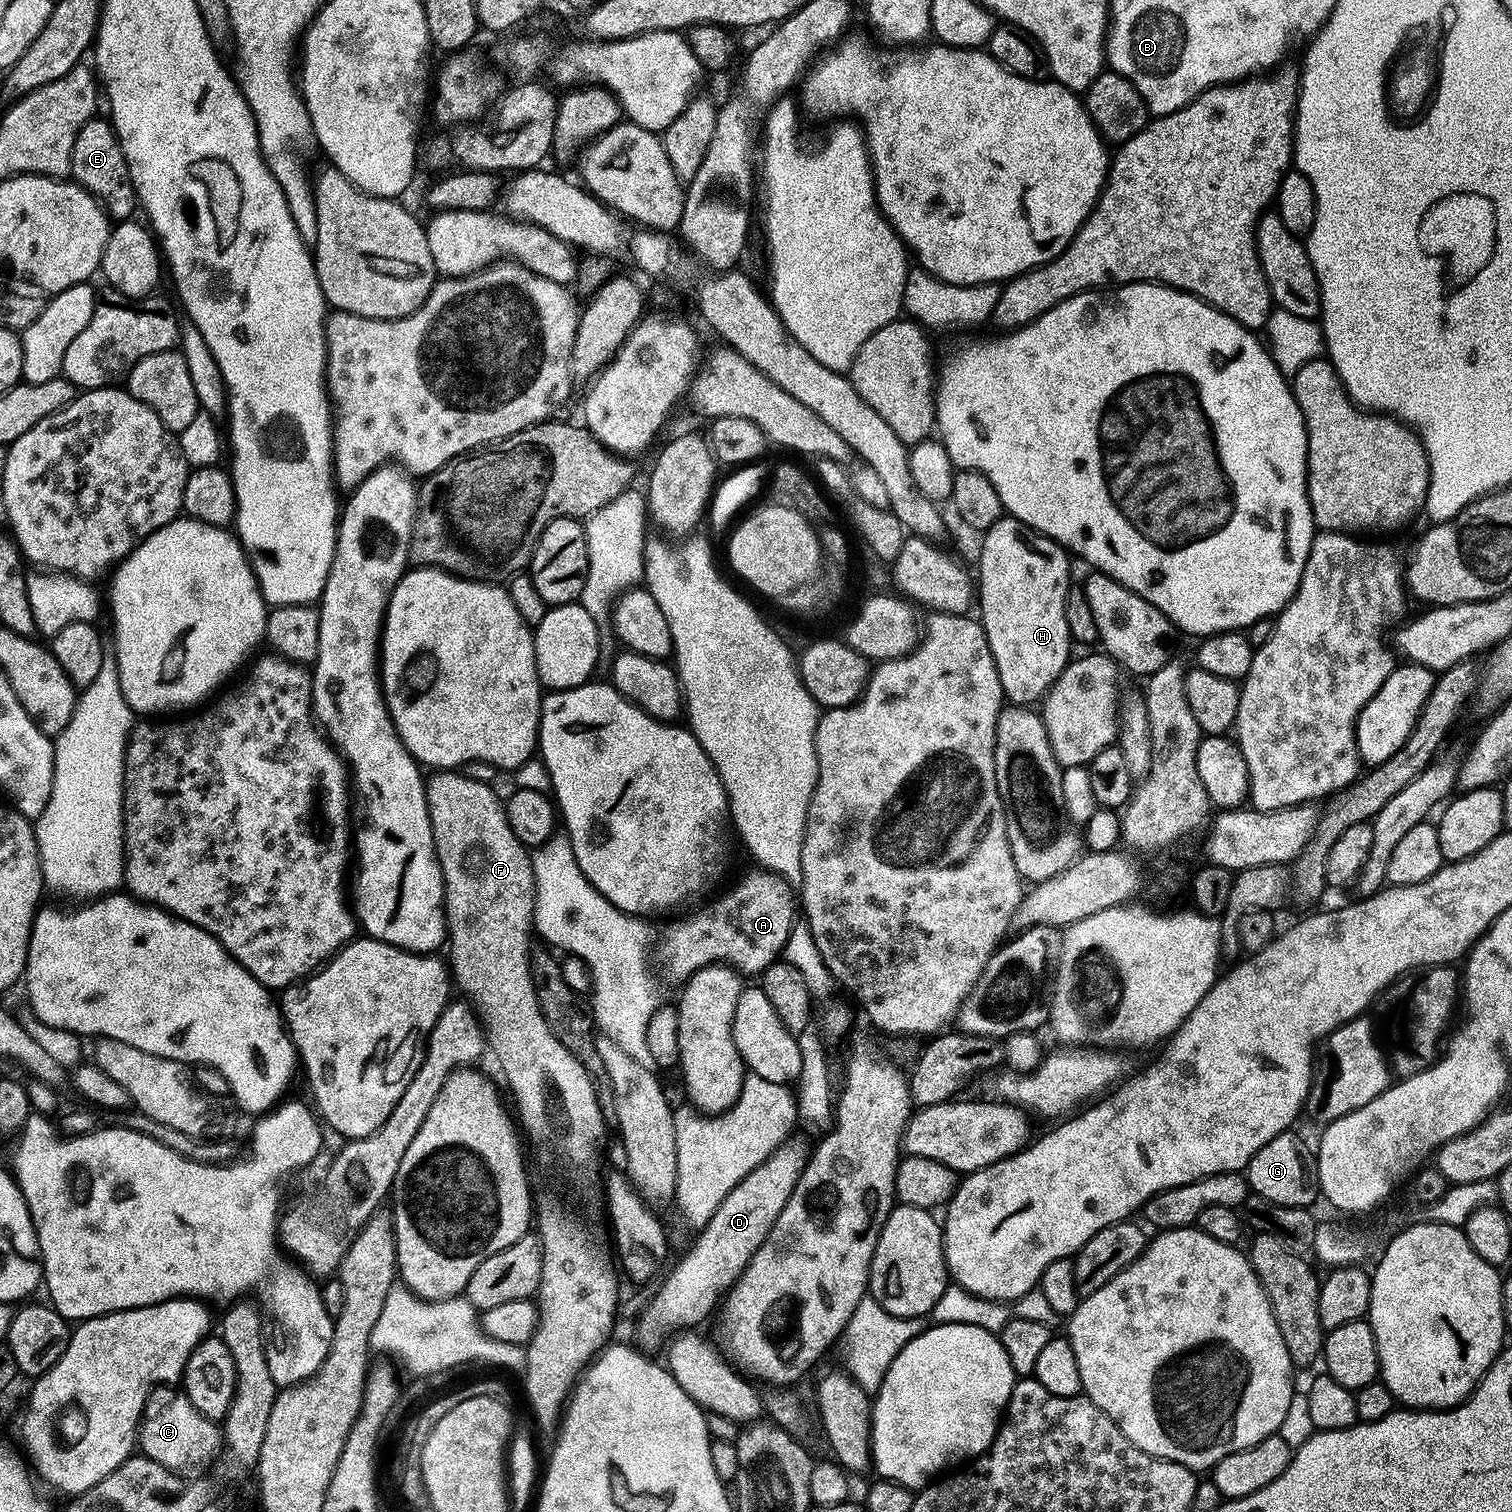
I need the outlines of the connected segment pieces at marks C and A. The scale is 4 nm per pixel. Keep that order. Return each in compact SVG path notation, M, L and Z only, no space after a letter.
M157 1386L152 1389L140 1418L138 1448L143 1455L185 1478L196 1478L211 1466L222 1452L222 1428L206 1418L176 1386Z
M752 866L729 892L722 893L713 904L708 904L694 916L688 916L685 920L669 926L664 941L661 944L659 941L658 952L660 948L660 960L674 979L688 982L696 972L706 967L727 964L744 974L763 974L771 964L781 959L783 950L792 936L792 930L798 924L798 896L793 885L782 879L779 871L767 872L768 870L764 866Z

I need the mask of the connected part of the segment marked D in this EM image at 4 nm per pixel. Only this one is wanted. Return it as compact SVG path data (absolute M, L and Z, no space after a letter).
M792 1134L781 1142L776 1149L762 1161L756 1169L750 1170L748 1174L725 1198L723 1198L717 1209L714 1210L713 1216L703 1229L698 1232L696 1241L692 1244L692 1249L677 1262L672 1268L672 1273L664 1280L664 1285L657 1290L652 1296L652 1301L645 1308L636 1330L638 1338L637 1345L648 1354L655 1353L655 1348L663 1349L666 1344L664 1335L667 1332L671 1334L679 1333L681 1330L692 1330L700 1324L708 1315L713 1312L721 1298L735 1284L736 1280L744 1273L744 1267L750 1262L750 1258L758 1250L758 1246L766 1239L769 1230L774 1226L778 1214L786 1206L802 1170L807 1166L810 1159L810 1144L807 1144L798 1134Z

